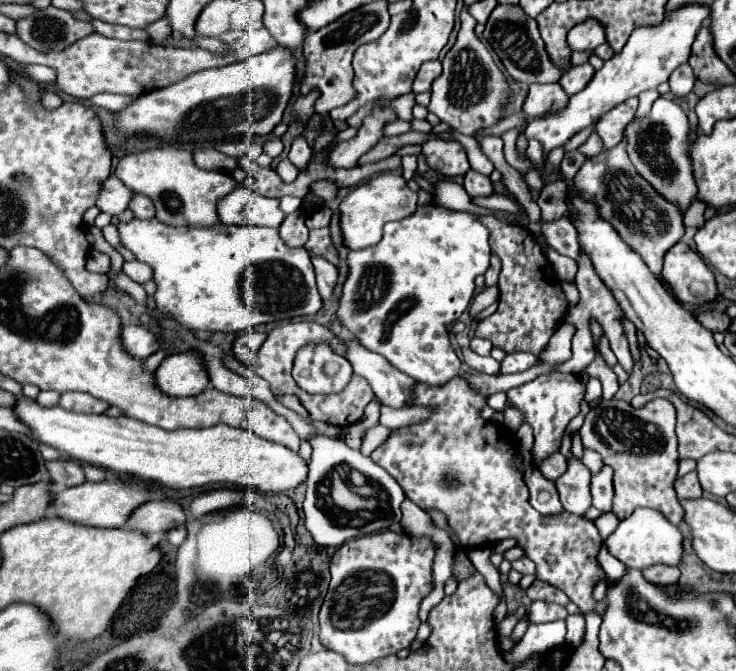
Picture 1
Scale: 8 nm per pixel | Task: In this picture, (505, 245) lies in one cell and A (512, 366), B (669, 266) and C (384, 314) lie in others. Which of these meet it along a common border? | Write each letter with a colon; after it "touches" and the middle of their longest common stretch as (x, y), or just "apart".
A: touches (524, 351)
B: apart
C: touches (488, 233)

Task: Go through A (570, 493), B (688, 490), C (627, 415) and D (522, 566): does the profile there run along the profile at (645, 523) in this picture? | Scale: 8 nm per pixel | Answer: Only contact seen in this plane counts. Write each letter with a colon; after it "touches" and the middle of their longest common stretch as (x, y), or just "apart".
A: apart
B: apart
C: touches (651, 508)
D: apart

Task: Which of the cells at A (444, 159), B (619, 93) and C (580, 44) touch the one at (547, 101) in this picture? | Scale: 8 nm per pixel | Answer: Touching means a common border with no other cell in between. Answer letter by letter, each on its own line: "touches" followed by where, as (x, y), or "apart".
A: apart
B: touches (554, 113)
C: apart

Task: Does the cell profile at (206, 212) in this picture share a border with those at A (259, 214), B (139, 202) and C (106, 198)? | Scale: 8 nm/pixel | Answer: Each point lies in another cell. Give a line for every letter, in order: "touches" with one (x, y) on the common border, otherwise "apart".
A: touches (221, 198)
B: touches (150, 200)
C: touches (123, 182)

